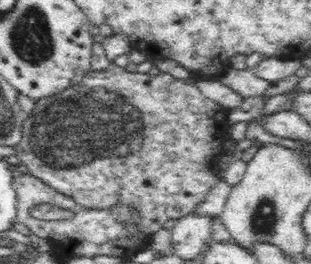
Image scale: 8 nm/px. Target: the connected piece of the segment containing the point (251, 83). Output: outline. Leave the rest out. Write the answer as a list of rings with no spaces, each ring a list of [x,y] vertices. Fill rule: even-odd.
[[[251,68],[245,70],[230,69],[228,72],[222,72],[219,76],[210,77],[209,79],[218,81],[222,86],[233,90],[244,99],[262,96],[272,86],[270,81],[262,80],[262,78],[254,75]]]

